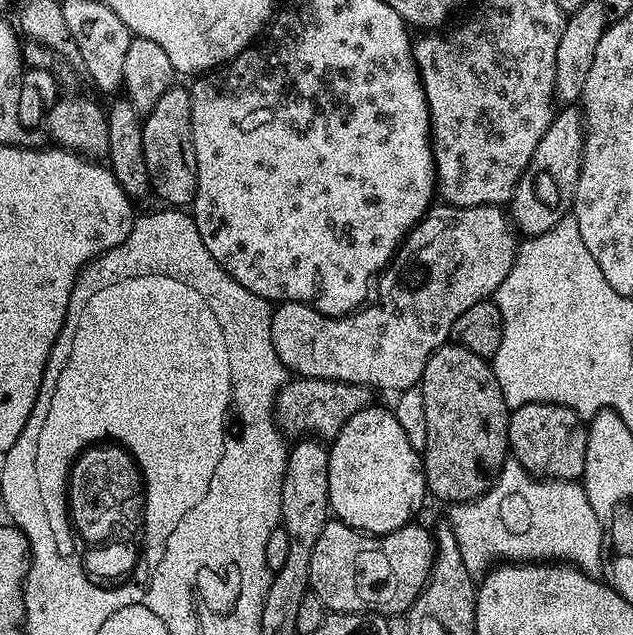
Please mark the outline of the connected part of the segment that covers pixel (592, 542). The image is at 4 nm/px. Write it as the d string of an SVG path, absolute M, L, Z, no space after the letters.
M509 458L500 467L488 491L477 500L452 504L449 509L446 522L454 530L454 538L458 538L462 562L466 562L466 570L470 570L473 578L483 577L489 569L501 562L563 562L588 576L604 576L604 531L598 522L598 514L594 514L594 506L590 506L590 498L586 498L583 483L531 476L514 458Z

